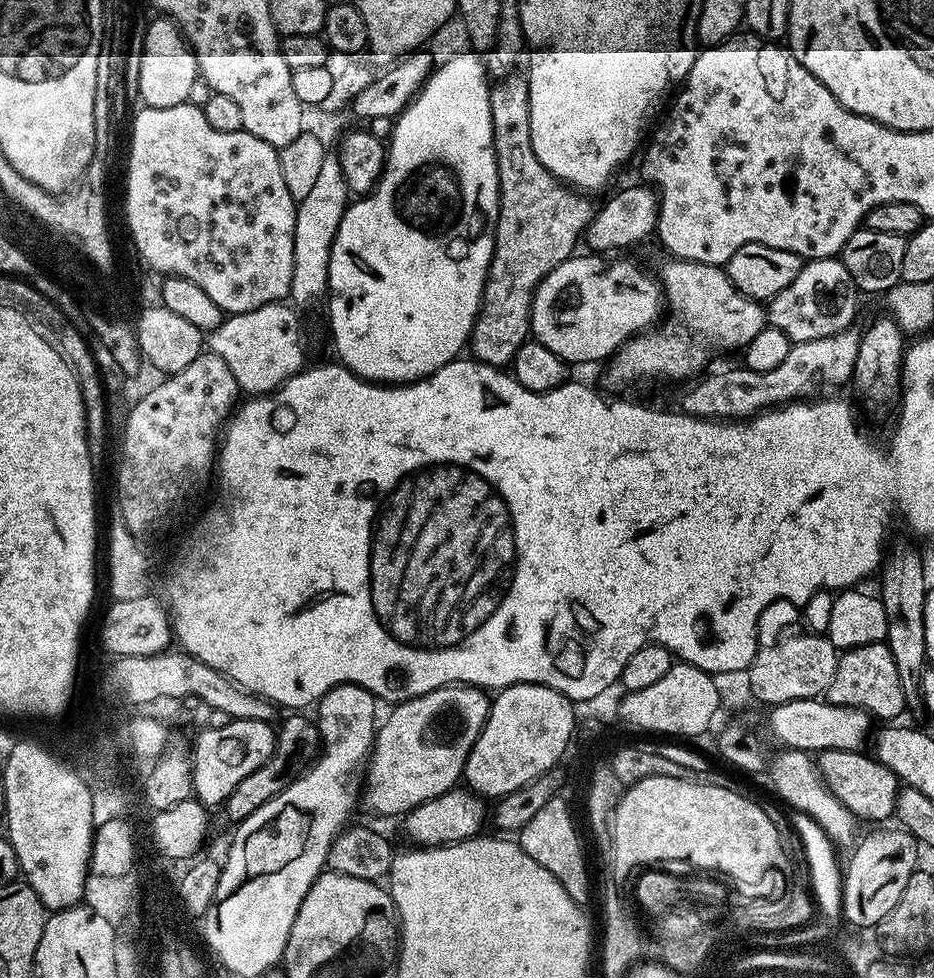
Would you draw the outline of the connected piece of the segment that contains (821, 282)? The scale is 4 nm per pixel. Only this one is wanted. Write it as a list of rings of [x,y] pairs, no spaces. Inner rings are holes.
[[[831,256],[821,260],[810,260],[801,263],[798,278],[794,278],[794,282],[790,282],[790,286],[786,286],[782,294],[767,301],[768,324],[782,330],[782,334],[786,334],[786,338],[790,338],[793,344],[837,336],[838,333],[849,331],[853,327],[852,319],[856,316],[856,296],[858,297],[856,283],[854,278],[850,278],[850,270],[846,270],[843,259]]]

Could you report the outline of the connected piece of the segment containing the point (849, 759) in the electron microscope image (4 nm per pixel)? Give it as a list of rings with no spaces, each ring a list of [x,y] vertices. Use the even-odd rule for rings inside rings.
[[[826,750],[825,752],[819,753],[818,767],[820,769],[820,775],[823,776],[824,782],[828,785],[830,791],[842,802],[842,806],[846,806],[861,821],[891,821],[896,810],[896,795],[900,793],[902,787],[901,781],[897,780],[893,772],[881,760],[876,759],[875,755],[864,755],[865,753],[863,751],[847,752],[846,750]]]

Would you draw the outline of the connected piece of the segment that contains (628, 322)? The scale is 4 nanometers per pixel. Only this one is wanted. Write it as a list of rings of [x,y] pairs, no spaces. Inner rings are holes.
[[[581,254],[572,255],[569,260],[562,262],[550,274],[546,274],[546,278],[542,278],[542,282],[536,288],[536,295],[532,297],[531,335],[542,346],[546,346],[546,350],[554,350],[554,354],[558,354],[558,358],[562,358],[570,366],[576,366],[576,364],[588,364],[591,360],[601,360],[601,362],[607,361],[622,345],[624,345],[624,343],[626,343],[626,341],[631,340],[634,336],[640,335],[642,332],[649,331],[662,316],[662,285],[653,273],[651,276],[650,273],[643,272],[643,270],[632,260],[612,260],[607,264],[607,262],[604,261],[607,259],[605,259],[603,255],[580,255]]]

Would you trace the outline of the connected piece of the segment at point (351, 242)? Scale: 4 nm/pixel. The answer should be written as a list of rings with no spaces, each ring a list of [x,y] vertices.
[[[475,51],[460,52],[444,65],[433,67],[422,89],[396,116],[392,134],[386,144],[386,174],[381,176],[371,192],[353,199],[344,212],[342,222],[330,250],[328,267],[328,316],[332,319],[332,340],[336,343],[339,363],[356,376],[378,384],[413,384],[434,374],[451,360],[457,359],[471,341],[472,328],[480,317],[480,303],[484,297],[484,283],[496,245],[496,223],[500,213],[500,183],[498,162],[494,154],[494,126],[490,114],[490,76],[486,64]]]

